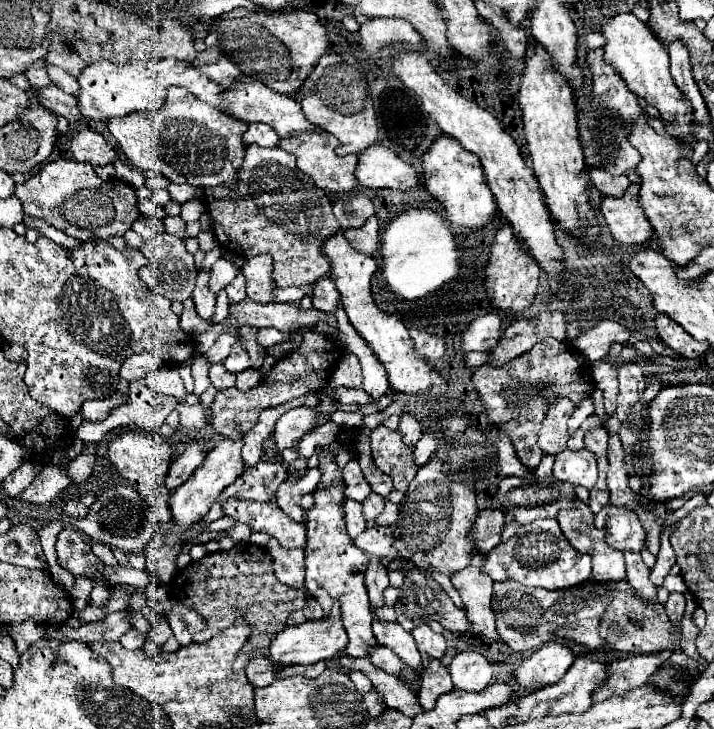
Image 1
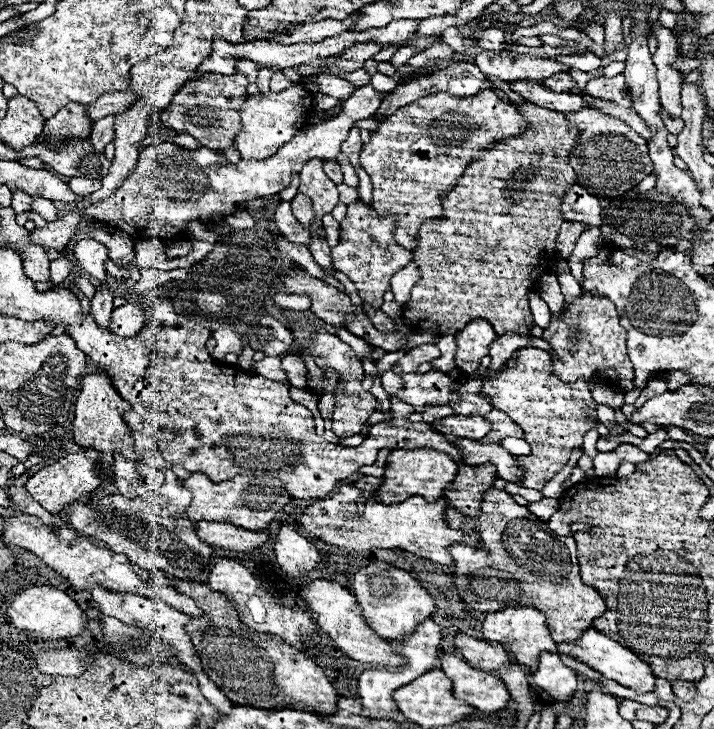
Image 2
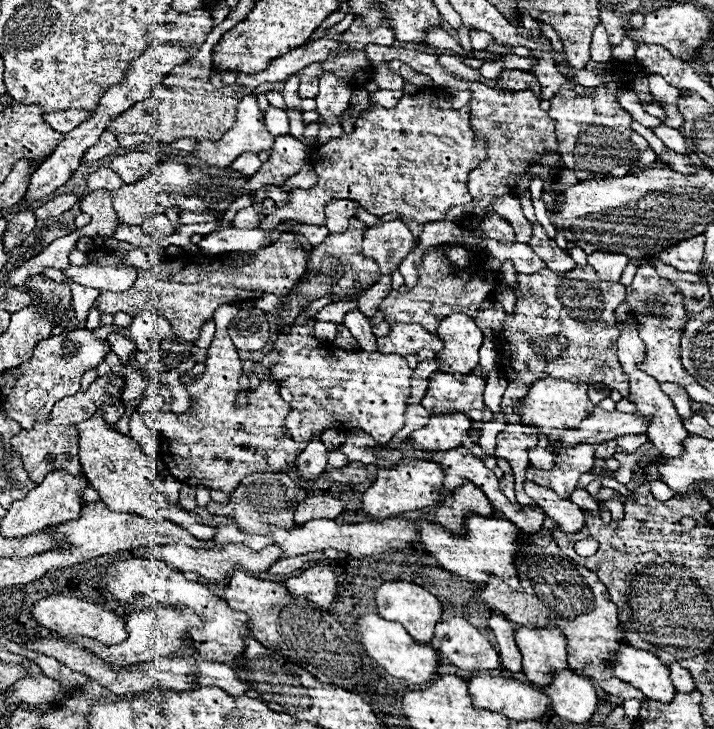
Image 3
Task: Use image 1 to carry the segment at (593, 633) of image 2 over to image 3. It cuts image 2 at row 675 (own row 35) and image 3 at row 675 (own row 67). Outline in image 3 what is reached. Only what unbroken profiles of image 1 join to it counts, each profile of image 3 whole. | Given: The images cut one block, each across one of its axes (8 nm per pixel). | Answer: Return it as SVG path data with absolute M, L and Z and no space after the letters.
M620 644L620 648L612 654L610 666L616 678L642 690L650 700L670 702L674 698L676 688L672 686L668 666L652 652Z

